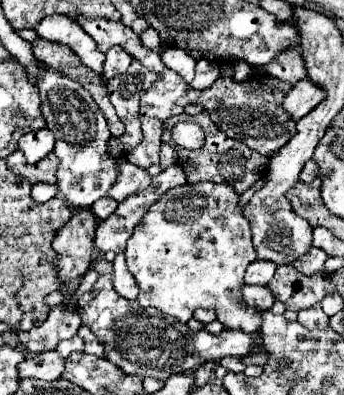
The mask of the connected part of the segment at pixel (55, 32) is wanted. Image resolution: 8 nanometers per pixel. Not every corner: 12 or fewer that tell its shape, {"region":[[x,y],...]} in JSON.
{"region":[[49,16],[35,30],[69,46],[101,74],[105,54],[75,20]]}

